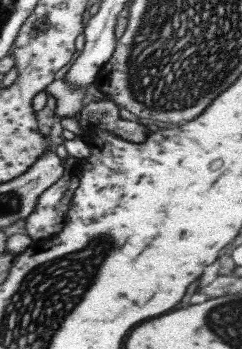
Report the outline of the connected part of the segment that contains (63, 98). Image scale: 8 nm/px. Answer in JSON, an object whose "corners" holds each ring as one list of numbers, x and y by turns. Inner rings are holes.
{"corners":[[63,78,49,83,43,89,44,93,55,99,54,117,63,119,63,117,73,117,79,119,79,113,83,107,83,97,87,93,87,86,72,87,67,84]]}

